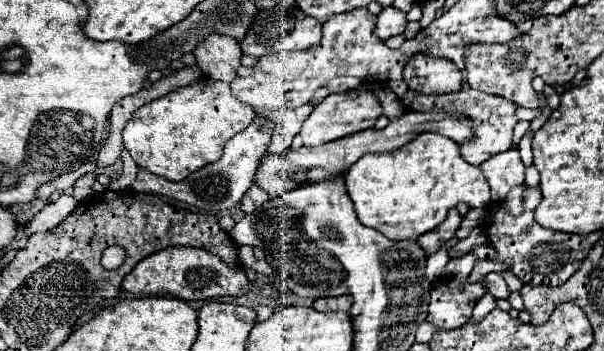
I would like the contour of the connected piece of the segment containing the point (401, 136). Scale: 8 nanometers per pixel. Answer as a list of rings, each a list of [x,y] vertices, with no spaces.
[[[406,111],[402,117],[390,121],[390,125],[382,131],[378,129],[366,129],[366,131],[360,131],[360,133],[354,133],[350,137],[342,137],[338,141],[332,141],[332,143],[326,143],[322,147],[300,147],[300,149],[286,149],[282,151],[280,155],[264,155],[260,165],[258,165],[258,171],[256,171],[256,177],[254,177],[254,183],[264,189],[270,197],[278,197],[290,189],[296,189],[300,185],[308,185],[308,183],[318,183],[318,181],[326,181],[330,177],[336,177],[340,173],[344,173],[352,163],[356,163],[362,155],[366,153],[386,153],[386,151],[392,151],[392,149],[398,149],[406,143],[410,143],[418,133],[440,133],[444,137],[450,137],[452,141],[456,143],[464,143],[472,137],[472,127],[470,127],[470,121],[464,119],[464,117],[458,117],[458,115],[448,115],[444,111],[438,111],[438,113],[414,113],[414,111]]]

